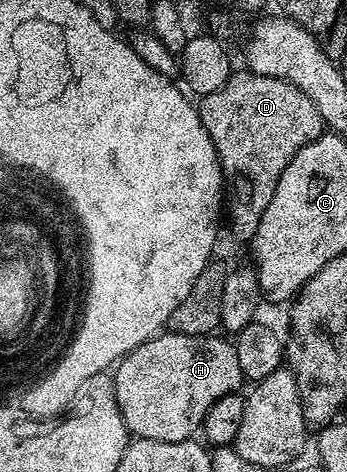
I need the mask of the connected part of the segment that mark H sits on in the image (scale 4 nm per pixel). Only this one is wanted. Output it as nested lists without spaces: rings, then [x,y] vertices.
[[[158,333],[146,343],[140,343],[134,351],[130,351],[116,364],[111,375],[115,397],[119,401],[123,421],[136,438],[168,443],[188,439],[201,422],[203,424],[206,422],[214,403],[225,395],[242,390],[241,383],[246,382],[246,377],[243,369],[239,369],[239,357],[235,353],[233,343],[230,340],[216,339],[217,337],[213,333],[208,335]]]

